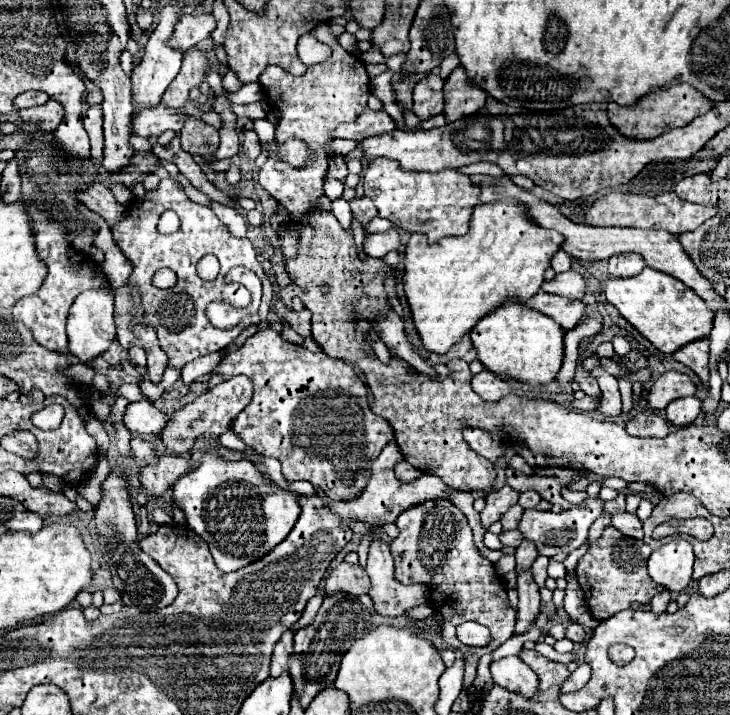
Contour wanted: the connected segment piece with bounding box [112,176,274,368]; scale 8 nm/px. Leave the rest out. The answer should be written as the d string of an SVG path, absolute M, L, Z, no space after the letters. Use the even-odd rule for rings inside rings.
M172 176L162 178L158 188L146 190L144 200L132 198L124 218L112 226L112 236L114 236L114 242L118 244L118 248L122 250L122 254L134 264L134 272L128 278L128 286L138 290L140 306L142 306L142 324L148 324L156 330L160 348L168 354L170 368L182 368L184 364L188 364L200 356L206 356L212 352L222 352L248 326L256 326L260 320L266 320L274 290L272 290L272 282L262 266L260 254L254 252L248 238L232 236L228 226L222 224L208 206L192 202L186 196L182 184L178 180L174 180ZM166 210L174 210L180 218L180 228L174 234L160 234L156 228L158 218ZM204 254L214 254L220 260L220 274L214 282L204 282L196 274L196 262ZM232 266L244 266L258 274L258 278L262 280L262 286L264 286L262 306L260 306L258 314L252 316L252 320L244 320L244 324L236 326L234 330L220 330L220 328L214 328L206 316L208 304L226 302L234 308L246 308L250 304L248 288L226 282L226 274ZM160 268L170 268L176 272L178 282L174 288L160 290L152 284L152 276Z

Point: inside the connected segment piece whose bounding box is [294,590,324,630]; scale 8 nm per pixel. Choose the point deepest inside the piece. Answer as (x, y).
(314, 603)

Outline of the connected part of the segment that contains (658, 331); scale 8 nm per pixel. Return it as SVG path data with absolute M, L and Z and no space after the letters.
M644 268L638 276L630 278L608 276L604 280L604 294L606 300L616 306L618 312L660 352L672 354L676 348L708 336L712 330L714 312L704 304L704 300L700 300L692 288L660 270Z

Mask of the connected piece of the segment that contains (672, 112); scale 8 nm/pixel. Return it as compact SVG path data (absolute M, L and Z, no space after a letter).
M674 84L668 88L660 88L656 92L650 92L642 96L636 104L632 106L620 106L616 102L608 102L608 118L612 124L626 134L628 138L638 138L638 140L648 140L660 136L664 130L686 126L692 122L696 116L702 116L714 106L710 98L706 98L702 92L698 92L692 84Z

